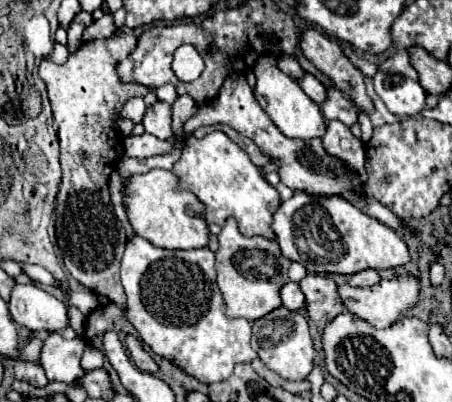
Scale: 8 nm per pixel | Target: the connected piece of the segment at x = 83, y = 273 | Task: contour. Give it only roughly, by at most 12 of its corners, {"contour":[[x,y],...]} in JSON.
{"contour":[[136,37],[40,63],[60,139],[56,241],[122,311],[128,237],[110,203],[114,127],[148,93],[116,63]]}

